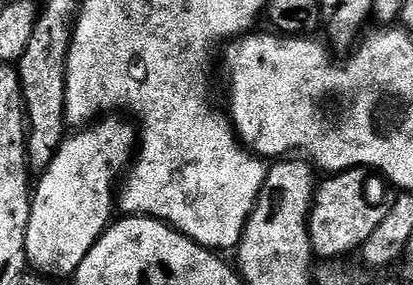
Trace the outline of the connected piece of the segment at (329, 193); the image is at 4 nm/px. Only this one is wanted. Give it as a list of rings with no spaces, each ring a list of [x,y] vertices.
[[[362,169],[339,171],[317,184],[314,202],[310,204],[310,250],[319,260],[338,261],[341,260],[341,255],[346,255],[349,251],[357,252],[380,225],[384,211],[382,207],[378,208],[366,200],[366,175],[367,172]]]

